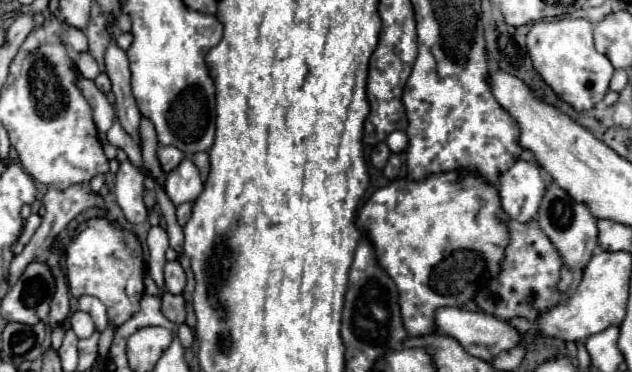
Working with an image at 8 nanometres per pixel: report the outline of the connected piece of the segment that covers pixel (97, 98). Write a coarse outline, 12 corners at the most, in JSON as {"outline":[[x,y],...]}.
{"outline":[[78,81],[98,131],[114,123],[114,105],[92,81]]}

